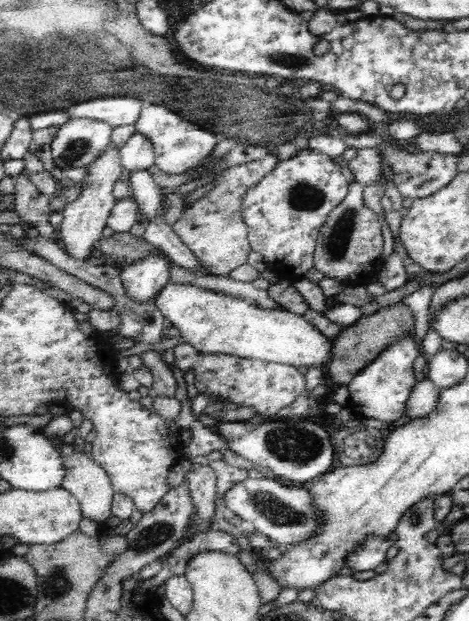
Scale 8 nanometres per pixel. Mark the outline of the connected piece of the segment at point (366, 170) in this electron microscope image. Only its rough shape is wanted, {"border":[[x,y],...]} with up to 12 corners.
{"border":[[377,147],[357,149],[348,160],[363,186],[387,184]]}

